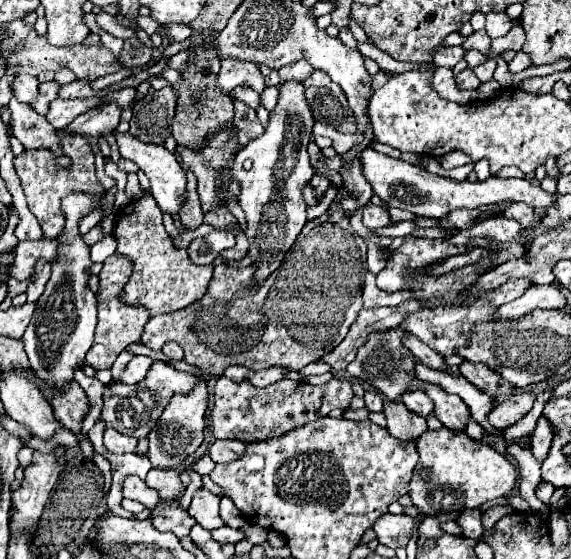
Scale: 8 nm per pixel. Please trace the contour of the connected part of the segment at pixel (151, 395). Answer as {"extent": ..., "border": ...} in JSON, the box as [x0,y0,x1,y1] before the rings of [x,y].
{"extent":[99,361,199,439],"border":[[[157,361],[151,365],[143,383],[135,383],[135,385],[111,383],[111,385],[107,385],[103,391],[103,409],[101,409],[99,419],[105,423],[105,427],[111,427],[123,435],[141,439],[155,427],[163,409],[167,407],[167,401],[171,401],[171,395],[187,393],[187,391],[191,391],[191,387],[195,387],[195,383],[199,383],[197,375],[187,373],[187,371],[177,371],[169,363]]]}

